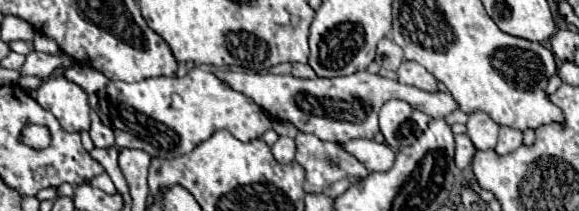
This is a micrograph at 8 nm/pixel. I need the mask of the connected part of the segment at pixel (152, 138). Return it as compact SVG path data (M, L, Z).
M193 67L181 79L149 77L139 83L111 81L97 95L101 105L97 115L113 129L117 147L141 149L151 157L173 159L185 155L219 129L227 129L243 143L259 139L271 129L271 117L263 107L199 67Z

